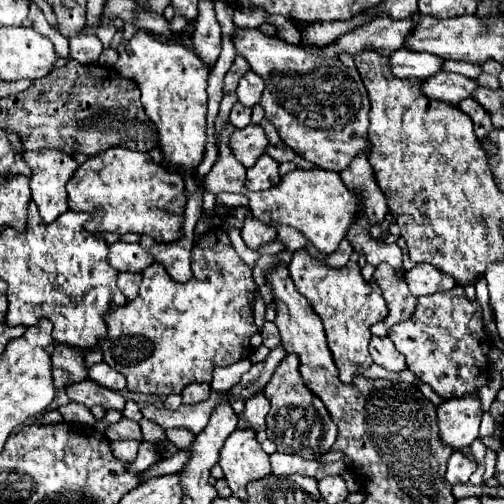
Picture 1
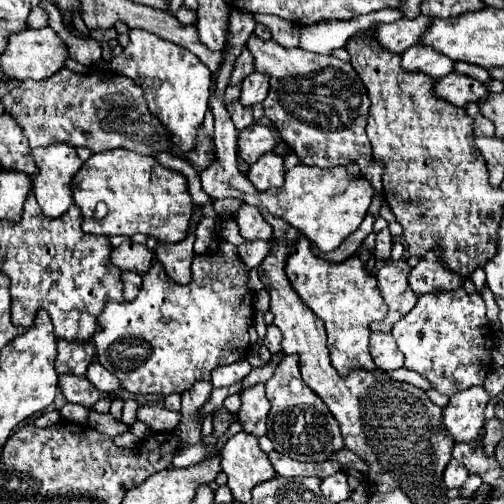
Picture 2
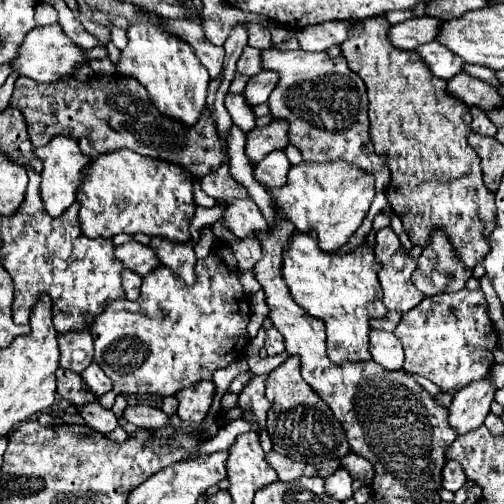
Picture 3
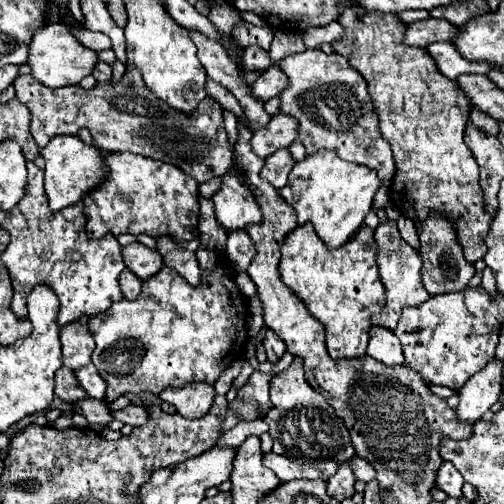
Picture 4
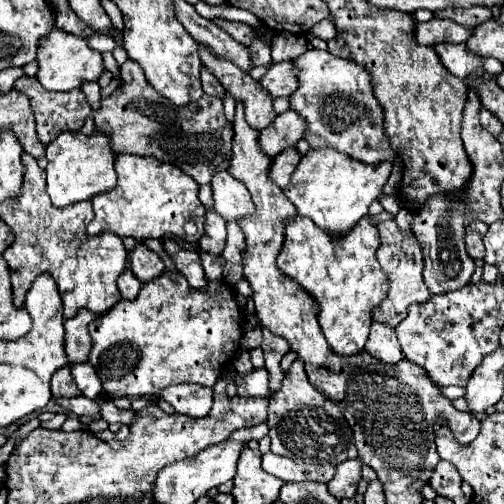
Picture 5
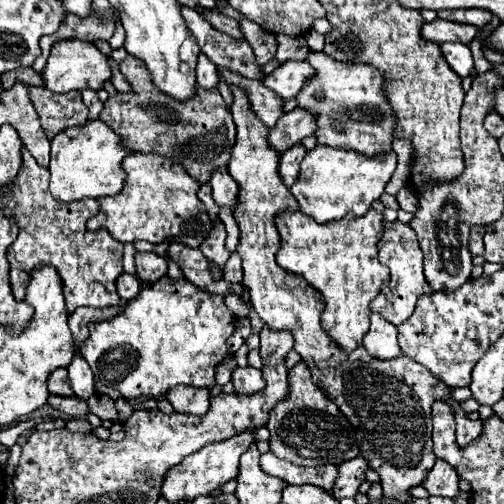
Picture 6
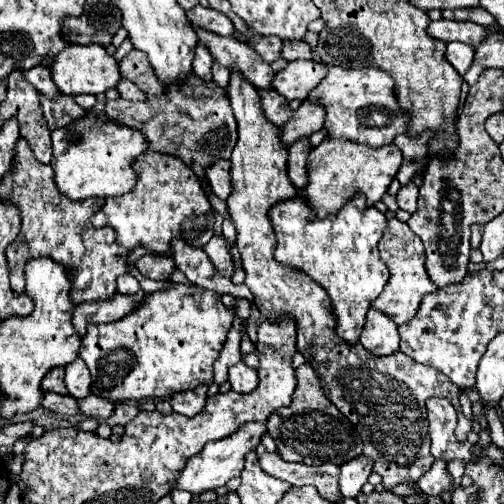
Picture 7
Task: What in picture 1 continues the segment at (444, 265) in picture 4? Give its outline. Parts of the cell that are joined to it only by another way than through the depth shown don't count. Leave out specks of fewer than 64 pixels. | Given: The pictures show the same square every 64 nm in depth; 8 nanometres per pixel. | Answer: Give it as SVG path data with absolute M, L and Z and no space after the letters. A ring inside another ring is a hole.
M416 264L410 272L406 272L406 282L412 292L412 296L424 296L434 294L442 290L452 290L456 286L456 280L444 272L440 272L432 264Z

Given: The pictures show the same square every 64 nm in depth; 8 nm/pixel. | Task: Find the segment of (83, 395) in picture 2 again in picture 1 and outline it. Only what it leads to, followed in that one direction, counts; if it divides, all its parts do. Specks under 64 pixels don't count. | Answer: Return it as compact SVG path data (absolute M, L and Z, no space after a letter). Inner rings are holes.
M82 380L78 384L68 384L66 386L66 394L68 394L68 398L72 402L84 404L88 408L92 408L94 404L100 404L106 410L116 408L116 410L122 412L124 410L124 404L126 404L126 400L118 392L108 390L108 388L102 388L96 382L92 382L92 380Z

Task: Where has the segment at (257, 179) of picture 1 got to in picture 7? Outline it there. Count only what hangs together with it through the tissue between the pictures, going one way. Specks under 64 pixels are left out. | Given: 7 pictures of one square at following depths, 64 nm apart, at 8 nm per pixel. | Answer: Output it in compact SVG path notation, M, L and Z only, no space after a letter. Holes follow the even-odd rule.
M306 136L296 140L296 144L292 144L288 148L288 152L290 152L290 156L288 156L288 176L290 176L290 180L296 188L302 188L302 186L308 184L306 160L308 160L310 150L312 150L312 144Z

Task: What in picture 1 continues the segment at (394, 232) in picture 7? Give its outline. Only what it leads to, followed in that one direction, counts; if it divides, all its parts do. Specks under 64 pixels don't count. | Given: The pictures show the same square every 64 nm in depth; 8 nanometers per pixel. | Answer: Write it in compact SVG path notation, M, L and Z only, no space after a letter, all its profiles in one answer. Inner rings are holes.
M380 264L376 268L374 282L380 286L390 312L388 312L388 318L384 318L382 322L372 326L372 334L384 336L384 334L388 334L390 326L404 322L412 316L412 312L416 308L416 298L410 294L404 276L396 276L396 272L392 272L392 268L388 268L388 264Z

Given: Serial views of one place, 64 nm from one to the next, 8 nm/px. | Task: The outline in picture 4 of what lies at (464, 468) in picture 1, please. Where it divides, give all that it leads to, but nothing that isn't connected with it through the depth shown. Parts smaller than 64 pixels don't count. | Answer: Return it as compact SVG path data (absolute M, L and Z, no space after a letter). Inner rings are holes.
M442 462L440 472L436 474L436 488L440 488L452 498L460 498L462 484L464 484L464 478L460 476L460 472L456 472L456 468L450 462Z

